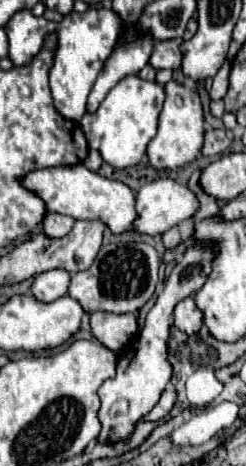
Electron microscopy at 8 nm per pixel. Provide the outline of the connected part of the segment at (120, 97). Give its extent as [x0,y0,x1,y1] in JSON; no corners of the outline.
[81,75,163,169]

